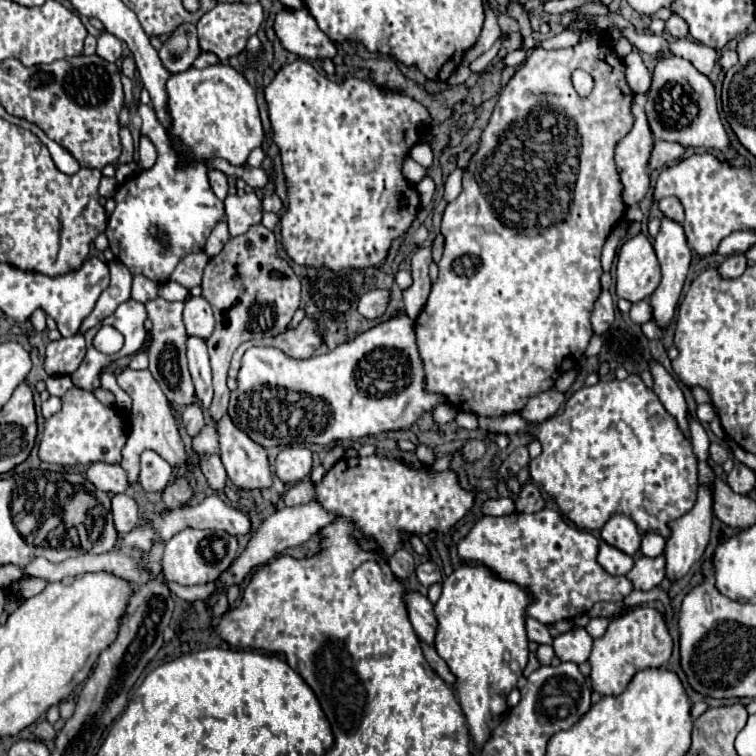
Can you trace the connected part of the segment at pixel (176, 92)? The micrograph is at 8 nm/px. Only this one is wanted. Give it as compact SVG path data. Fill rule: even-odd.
M210 65L206 69L188 69L184 73L176 73L166 83L168 91L168 109L172 117L172 135L180 139L180 143L188 145L196 153L196 161L210 159L210 157L222 157L230 161L232 165L244 165L250 151L262 145L264 131L258 115L256 95L252 85L246 81L242 73L232 69L230 65Z

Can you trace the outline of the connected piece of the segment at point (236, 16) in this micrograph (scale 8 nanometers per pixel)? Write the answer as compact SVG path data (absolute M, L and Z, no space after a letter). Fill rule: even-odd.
M218 3L212 11L206 13L198 21L200 49L214 53L222 63L226 63L230 57L234 57L246 49L248 39L252 35L256 35L262 19L264 19L264 11L262 11L260 3Z

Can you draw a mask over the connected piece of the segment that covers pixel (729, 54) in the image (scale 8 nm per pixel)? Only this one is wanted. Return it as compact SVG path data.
M722 49L718 61L720 61L720 65L722 65L724 69L730 69L730 67L736 65L736 61L738 61L738 53L736 53L736 49Z

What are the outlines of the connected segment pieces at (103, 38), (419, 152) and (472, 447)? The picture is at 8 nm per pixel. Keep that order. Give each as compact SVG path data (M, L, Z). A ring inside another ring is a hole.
M102 31L102 35L98 37L96 55L106 59L106 61L110 61L110 63L116 63L122 57L122 43L114 35Z
M416 145L410 151L410 157L414 161L418 161L420 165L424 165L424 167L432 167L434 165L434 153L432 153L432 149L428 145Z
M470 439L468 443L464 443L462 447L462 455L466 457L466 461L478 461L482 455L486 453L486 443L482 439Z

